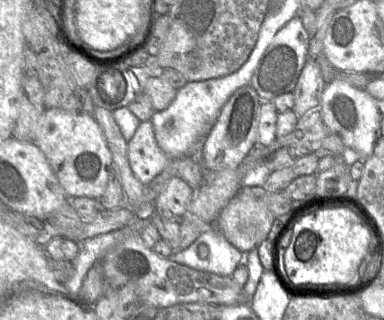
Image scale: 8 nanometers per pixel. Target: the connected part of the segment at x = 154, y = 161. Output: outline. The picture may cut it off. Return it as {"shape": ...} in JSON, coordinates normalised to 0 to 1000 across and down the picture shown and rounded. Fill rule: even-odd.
{"shape":[[[393,375],[365,381],[331,444],[331,481],[344,541],[375,578],[417,544],[443,503],[406,441]]]}

